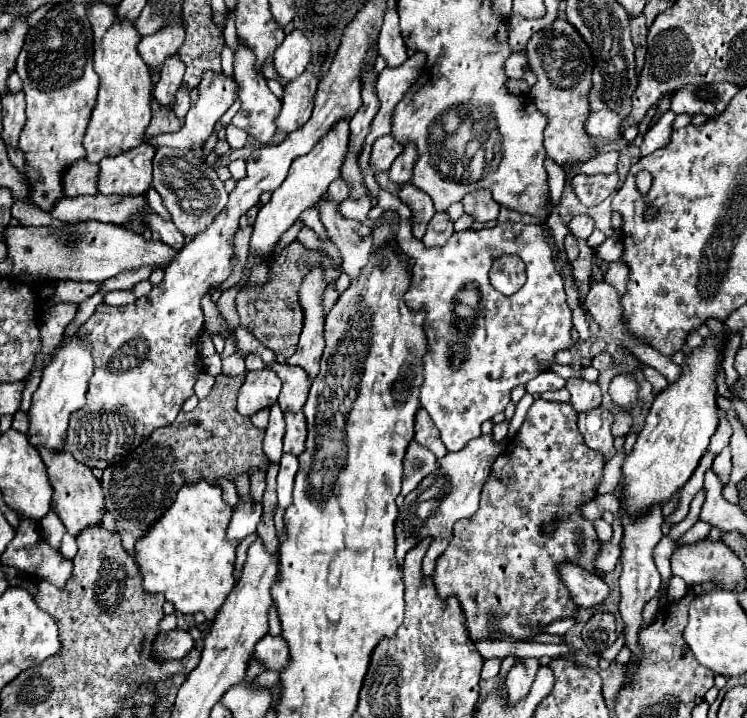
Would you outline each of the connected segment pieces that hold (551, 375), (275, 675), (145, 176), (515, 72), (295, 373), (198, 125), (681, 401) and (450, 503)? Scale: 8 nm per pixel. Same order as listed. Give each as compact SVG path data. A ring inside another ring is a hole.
M544 371L542 375L534 377L530 383L526 383L526 391L534 397L542 395L544 391L552 391L552 389L562 389L564 387L564 379L558 377L554 371Z
M266 670L256 678L256 683L262 687L271 687L272 685L279 684L279 672Z
M142 143L136 149L106 157L100 161L98 193L100 195L146 195L152 185L152 157L154 147ZM126 189L126 191L106 191Z
M524 51L512 53L512 55L506 59L504 69L506 69L506 75L510 75L510 79L522 79L524 73L526 73L526 69L528 69L526 53L524 53Z
M272 363L270 369L282 379L282 391L278 397L280 409L286 413L298 413L302 411L306 403L306 395L310 391L310 379L306 371L300 367L292 367L288 363Z
M206 71L202 75L202 81L200 81L198 89L200 89L200 97L198 97L196 105L190 107L190 111L186 115L186 121L184 121L184 127L180 131L174 131L174 133L156 135L158 137L158 145L176 147L176 149L182 149L182 151L200 151L204 147L204 143L208 141L208 137L212 135L216 121L234 103L234 97L236 97L236 91L238 91L234 77L226 77L226 75L214 73L214 71Z
M726 329L722 331L722 335L710 331L710 335L704 337L702 347L696 347L690 355L686 355L678 383L668 383L668 387L656 395L646 417L646 425L638 433L634 451L622 465L622 497L626 511L642 513L646 511L646 507L670 501L698 467L700 457L708 449L710 437L716 433L720 423L716 379L718 367L724 361L726 341Z
M480 435L478 439L472 439L462 451L458 453L446 453L442 459L438 459L438 471L426 475L422 483L404 497L404 505L398 509L396 517L396 559L402 565L406 551L410 551L416 543L416 539L432 537L432 543L424 555L424 573L432 575L436 557L444 553L448 547L448 541L452 537L452 525L462 517L472 517L478 511L478 499L480 491L492 471L494 459L504 451L504 443L496 443L492 435Z

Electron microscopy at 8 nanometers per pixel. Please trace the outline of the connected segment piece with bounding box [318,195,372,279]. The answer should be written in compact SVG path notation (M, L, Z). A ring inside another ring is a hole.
M326 195L318 201L318 211L332 243L340 249L344 259L342 271L354 279L360 273L360 267L368 263L368 255L372 251L372 229L360 221L340 215L338 203L326 199Z

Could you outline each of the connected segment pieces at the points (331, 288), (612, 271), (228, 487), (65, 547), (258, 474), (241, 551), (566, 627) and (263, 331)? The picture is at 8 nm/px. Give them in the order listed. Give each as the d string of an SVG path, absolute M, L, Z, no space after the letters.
M335 280L332 281L328 286L328 291L324 291L322 298L322 304L324 305L325 315L331 309L332 305L338 300L339 294L335 289Z
M614 261L614 267L610 265L606 269L603 279L606 279L610 285L614 285L617 293L622 296L628 287L628 277L630 277L630 267L624 261Z
M220 479L220 487L222 487L222 499L226 499L230 505L238 503L238 495L236 495L236 487L232 481L228 479Z
M66 533L64 537L62 537L62 545L60 545L60 553L66 557L66 559L72 559L74 555L76 555L76 551L78 551L78 547L76 547L76 539L74 539L74 535L70 535L70 533Z
M254 471L250 476L250 495L260 502L266 488L266 471Z
M253 533L252 535L249 535L240 542L240 544L236 549L236 560L235 560L235 571L234 571L236 584L240 579L241 570L243 569L243 564L246 561L248 548L257 539L257 536L258 536L257 533Z
M566 618L564 621L556 621L556 623L550 623L546 627L546 633L552 633L552 635L566 635L570 631L570 627L574 627L576 621L573 618Z
M298 239L292 241L288 247L282 249L282 253L276 257L272 269L270 269L270 281L264 285L264 289L256 295L256 299L250 301L248 291L240 291L236 295L236 309L240 315L240 325L248 329L262 345L272 349L276 355L284 355L286 359L294 355L298 337L302 331L302 309L298 305L298 289L302 283L302 277L308 273L308 267L320 261L318 251L306 249Z

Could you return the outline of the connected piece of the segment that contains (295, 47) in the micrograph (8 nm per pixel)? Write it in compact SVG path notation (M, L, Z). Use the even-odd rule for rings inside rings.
M294 29L290 35L286 35L284 43L274 53L274 67L284 79L294 81L306 69L310 57L312 57L310 41L300 29Z

